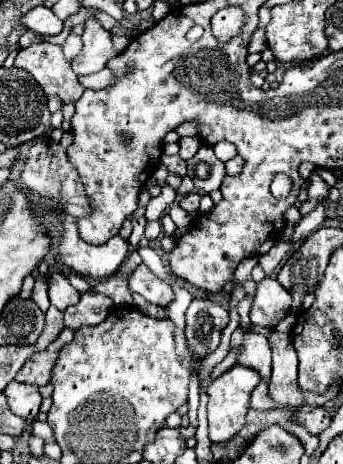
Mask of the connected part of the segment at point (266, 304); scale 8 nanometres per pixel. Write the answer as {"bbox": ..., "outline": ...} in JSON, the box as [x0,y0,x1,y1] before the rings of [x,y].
{"bbox":[250,276,292,330],"outline":[[[266,276],[258,282],[258,290],[250,310],[250,322],[254,326],[262,326],[274,330],[276,324],[288,314],[292,306],[292,296],[278,284],[276,278]]]}

